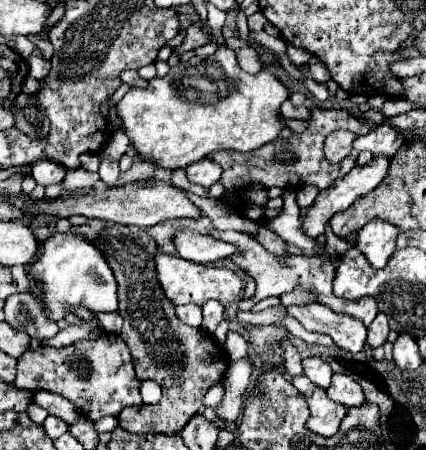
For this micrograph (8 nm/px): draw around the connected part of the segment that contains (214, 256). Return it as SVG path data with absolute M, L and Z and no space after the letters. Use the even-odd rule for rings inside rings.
M188 229L178 231L178 237L174 237L174 245L182 259L202 265L214 265L216 261L230 259L238 253L238 247L232 243L224 243L220 239L214 239L212 235L198 235Z

